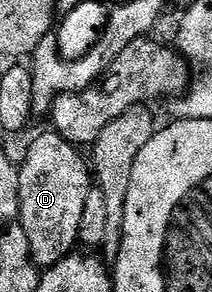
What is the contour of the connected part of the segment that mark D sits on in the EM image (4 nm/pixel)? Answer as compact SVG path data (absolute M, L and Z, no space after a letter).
M47 130L28 148L24 161L19 161L20 173L20 215L18 222L26 230L30 241L30 254L37 266L51 266L73 255L80 239L82 209L86 206L86 194L94 187L94 176L87 159L80 157L81 149L62 138L55 130Z

